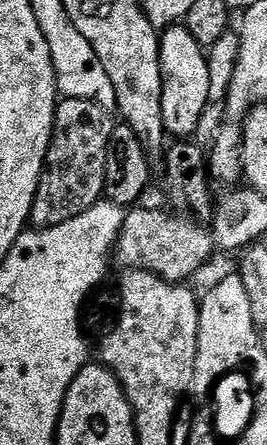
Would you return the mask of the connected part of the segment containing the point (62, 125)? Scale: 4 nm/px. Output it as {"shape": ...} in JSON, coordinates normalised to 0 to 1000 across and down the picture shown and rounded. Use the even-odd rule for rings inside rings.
{"shape":[[[232,220],[217,229],[199,315],[184,321],[169,384],[154,391],[124,454],[116,492],[142,512],[266,497],[266,488],[296,488],[296,479],[382,454],[427,283],[427,270],[408,270],[404,254],[333,222]]]}

